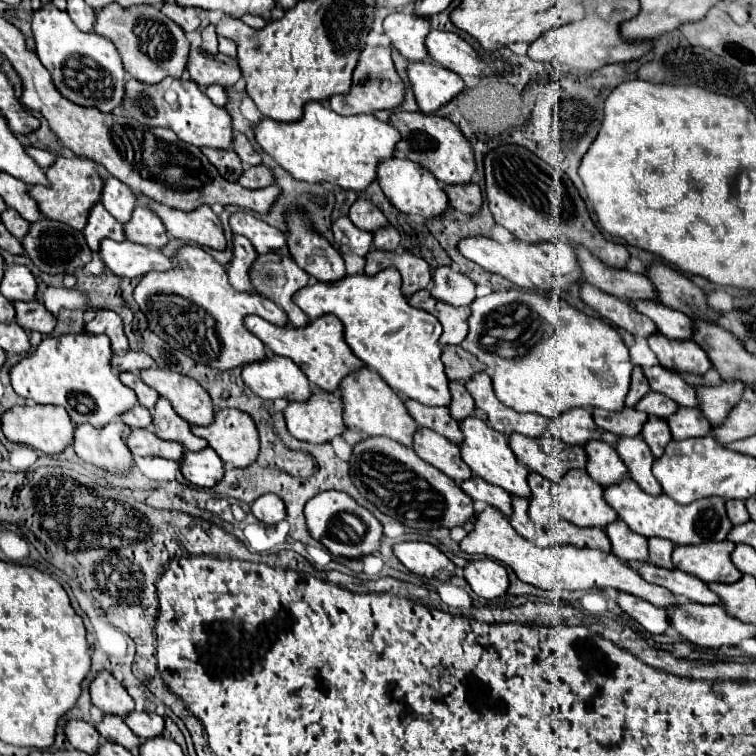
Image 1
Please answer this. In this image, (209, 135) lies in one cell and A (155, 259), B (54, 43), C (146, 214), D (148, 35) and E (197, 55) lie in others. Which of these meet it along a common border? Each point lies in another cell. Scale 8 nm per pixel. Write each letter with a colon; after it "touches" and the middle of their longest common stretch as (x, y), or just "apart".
A: apart
B: touches (125, 92)
C: apart
D: touches (157, 82)
E: touches (197, 84)

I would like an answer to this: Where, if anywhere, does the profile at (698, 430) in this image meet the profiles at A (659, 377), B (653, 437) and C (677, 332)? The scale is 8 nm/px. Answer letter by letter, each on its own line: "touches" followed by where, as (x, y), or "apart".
A: touches (689, 406)
B: touches (669, 429)
C: apart

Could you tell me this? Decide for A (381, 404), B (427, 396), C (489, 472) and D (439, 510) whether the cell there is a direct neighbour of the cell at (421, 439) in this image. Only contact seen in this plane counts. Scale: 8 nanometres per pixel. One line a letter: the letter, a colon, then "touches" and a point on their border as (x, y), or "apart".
A: touches (413, 437)
B: apart
C: touches (464, 461)
D: touches (434, 466)

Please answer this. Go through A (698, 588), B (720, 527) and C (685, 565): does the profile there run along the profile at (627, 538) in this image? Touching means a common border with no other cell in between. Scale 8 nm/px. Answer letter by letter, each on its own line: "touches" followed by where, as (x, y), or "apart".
A: touches (640, 562)
B: touches (632, 530)
C: apart

